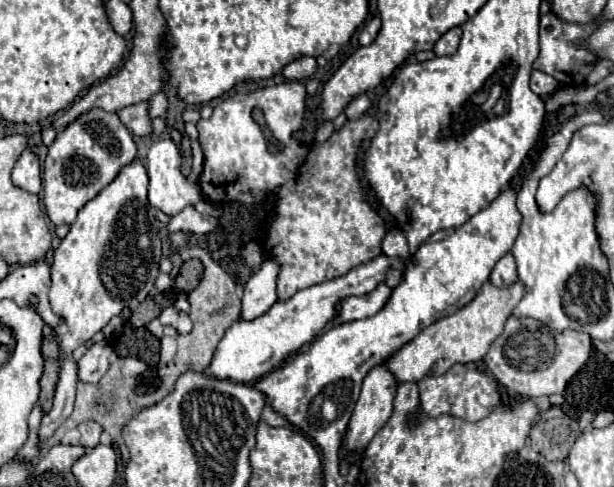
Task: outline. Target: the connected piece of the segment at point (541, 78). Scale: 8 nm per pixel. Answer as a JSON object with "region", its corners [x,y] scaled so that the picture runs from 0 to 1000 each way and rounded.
{"region":[[[866,146],[866,162],[863,162],[863,183],[879,195],[879,199],[889,199],[896,191],[902,191],[909,179],[909,166],[883,146]]]}

